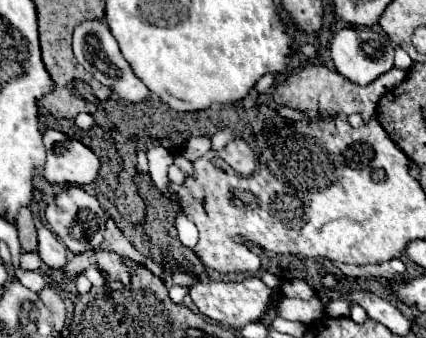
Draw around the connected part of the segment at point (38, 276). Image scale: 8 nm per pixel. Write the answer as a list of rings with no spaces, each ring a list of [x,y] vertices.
[[[16,267],[16,275],[18,275],[18,279],[20,279],[20,283],[24,287],[28,287],[28,289],[32,289],[36,293],[46,285],[46,279],[44,279],[44,275],[40,271],[24,271],[24,269]]]

